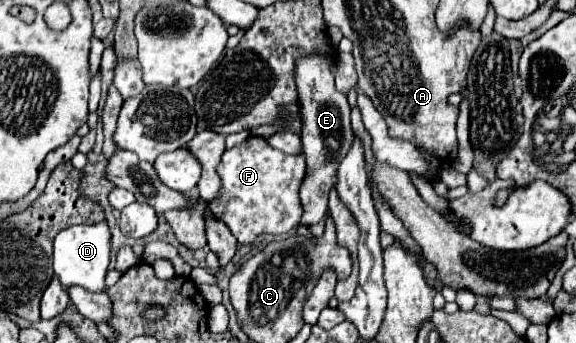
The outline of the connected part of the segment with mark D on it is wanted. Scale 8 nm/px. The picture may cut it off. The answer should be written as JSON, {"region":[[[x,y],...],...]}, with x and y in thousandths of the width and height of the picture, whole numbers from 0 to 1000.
{"region":[[[186,647],[172,653],[141,653],[106,671],[95,694],[95,746],[92,746],[92,787],[106,816],[109,840],[120,834],[144,834],[158,851],[182,851],[182,805],[193,764],[193,671]]]}

